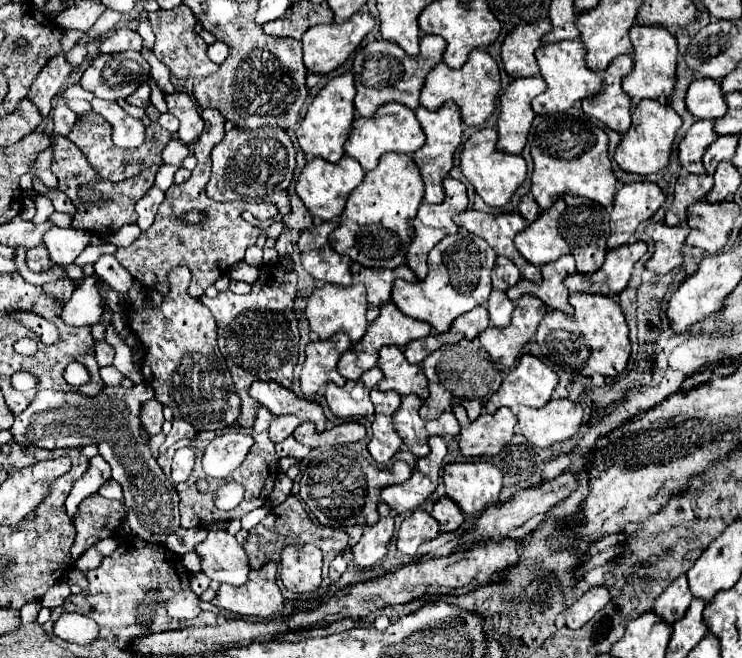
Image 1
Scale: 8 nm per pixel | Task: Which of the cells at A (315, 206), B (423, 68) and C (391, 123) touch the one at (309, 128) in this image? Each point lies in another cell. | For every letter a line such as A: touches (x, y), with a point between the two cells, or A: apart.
A: touches (328, 160)
B: touches (355, 94)
C: touches (348, 136)

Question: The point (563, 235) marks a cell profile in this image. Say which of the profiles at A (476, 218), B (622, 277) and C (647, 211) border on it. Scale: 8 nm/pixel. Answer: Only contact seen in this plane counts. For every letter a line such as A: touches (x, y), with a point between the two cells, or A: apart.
A: touches (520, 252)
B: touches (597, 269)
C: touches (609, 229)

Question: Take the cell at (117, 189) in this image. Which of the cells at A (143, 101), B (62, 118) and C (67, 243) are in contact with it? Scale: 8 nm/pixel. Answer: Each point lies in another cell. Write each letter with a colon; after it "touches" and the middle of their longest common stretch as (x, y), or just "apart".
A: apart
B: touches (59, 133)
C: touches (81, 228)

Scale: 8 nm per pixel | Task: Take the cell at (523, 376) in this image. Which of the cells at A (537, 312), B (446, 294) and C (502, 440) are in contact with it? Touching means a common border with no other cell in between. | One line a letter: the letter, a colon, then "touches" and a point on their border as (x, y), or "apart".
A: touches (515, 363)
B: apart
C: touches (499, 409)

